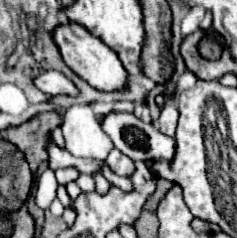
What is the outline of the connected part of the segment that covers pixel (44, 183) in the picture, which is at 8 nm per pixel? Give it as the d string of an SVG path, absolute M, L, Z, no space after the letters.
M48 168L36 182L36 190L34 190L36 204L46 210L50 206L50 202L56 198L56 188L58 188L58 182L54 178L54 170Z

